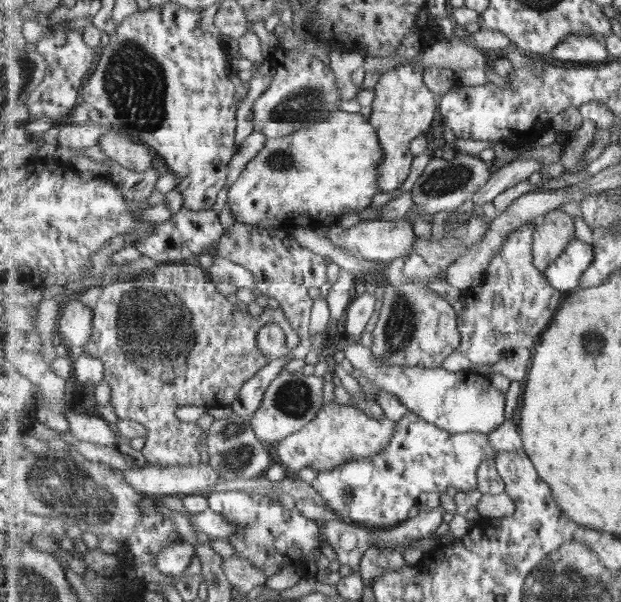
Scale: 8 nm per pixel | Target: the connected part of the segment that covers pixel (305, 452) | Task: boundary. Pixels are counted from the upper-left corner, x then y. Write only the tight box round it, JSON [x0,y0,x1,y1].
[274,401,397,476]

